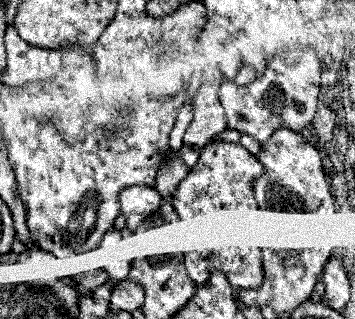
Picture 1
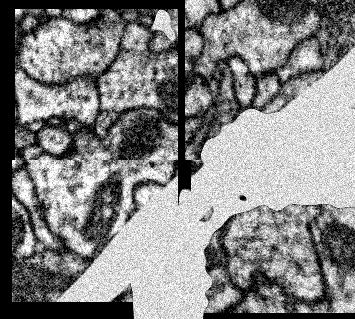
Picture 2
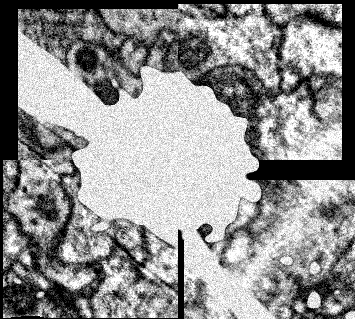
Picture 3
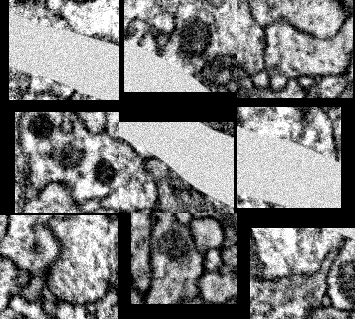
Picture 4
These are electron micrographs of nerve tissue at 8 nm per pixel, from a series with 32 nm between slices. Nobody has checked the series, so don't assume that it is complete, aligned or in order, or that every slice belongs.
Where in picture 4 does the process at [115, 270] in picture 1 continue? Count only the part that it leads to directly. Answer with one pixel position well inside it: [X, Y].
[213, 264]

